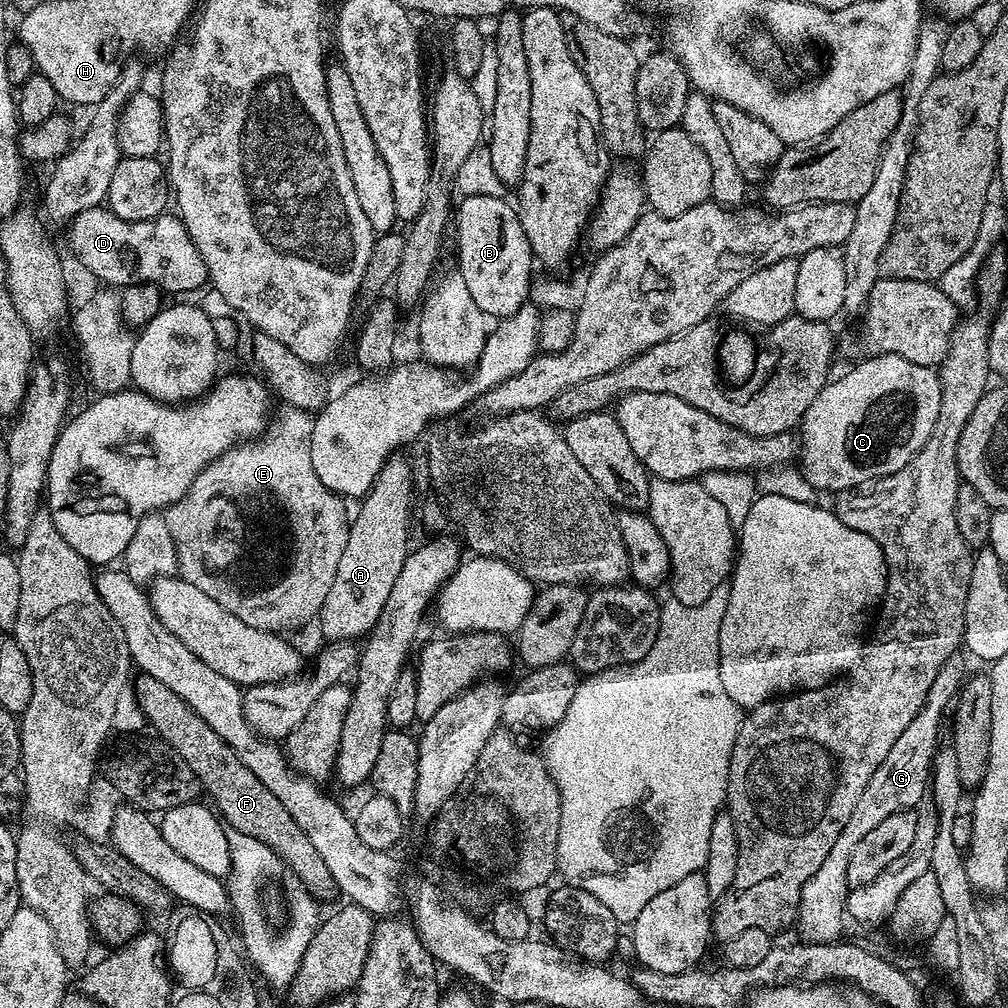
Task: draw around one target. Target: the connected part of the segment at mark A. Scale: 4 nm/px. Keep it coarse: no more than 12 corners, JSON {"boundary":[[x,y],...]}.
{"boundary":[[393,454],[351,517],[320,607],[330,642],[371,633],[410,551],[412,468]]}

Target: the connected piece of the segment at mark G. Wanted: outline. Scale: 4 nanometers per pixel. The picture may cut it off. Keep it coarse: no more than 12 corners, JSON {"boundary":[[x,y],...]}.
{"boundary":[[965,655],[939,667],[922,710],[878,766],[800,895],[807,943],[846,925],[854,849],[928,792],[942,713],[967,677]]}

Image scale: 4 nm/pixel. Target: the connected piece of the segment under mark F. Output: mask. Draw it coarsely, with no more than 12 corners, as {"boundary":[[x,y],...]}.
{"boundary":[[140,674],[143,719],[227,827],[272,848],[320,902],[336,883],[290,810],[170,686]]}

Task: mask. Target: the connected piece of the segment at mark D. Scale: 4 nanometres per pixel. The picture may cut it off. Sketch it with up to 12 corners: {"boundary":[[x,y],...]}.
{"boundary":[[107,206],[67,225],[101,285],[196,292],[208,267],[176,214]]}

